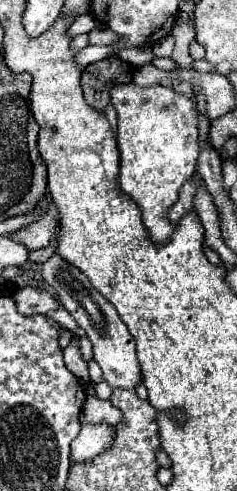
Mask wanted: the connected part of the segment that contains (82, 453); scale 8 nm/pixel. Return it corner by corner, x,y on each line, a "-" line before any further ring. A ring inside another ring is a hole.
83,423
79,435
71,443
71,461
87,463
95,455
111,449
115,441
115,427
109,423

